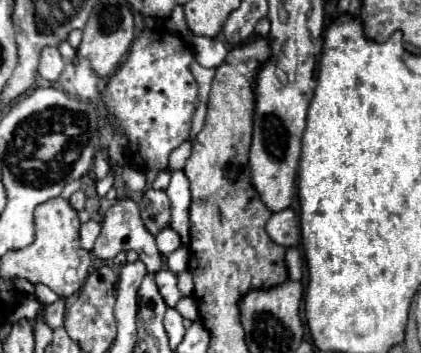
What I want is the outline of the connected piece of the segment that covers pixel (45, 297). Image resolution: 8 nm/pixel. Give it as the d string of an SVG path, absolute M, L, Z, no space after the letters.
M43 284L35 285L35 295L36 298L43 304L51 304L59 299L59 296L56 293Z

